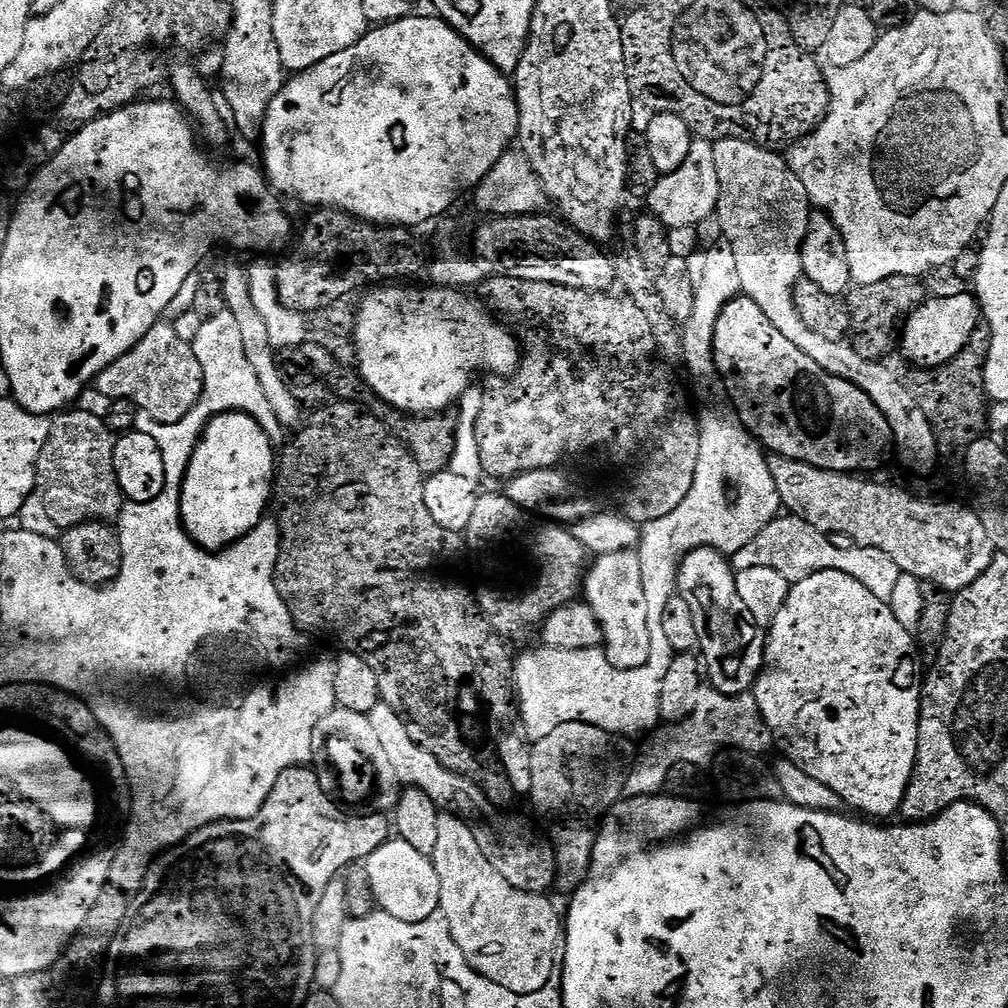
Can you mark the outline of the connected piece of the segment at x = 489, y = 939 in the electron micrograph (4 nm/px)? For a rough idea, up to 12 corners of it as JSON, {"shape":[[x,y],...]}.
{"shape":[[455,814],[444,907],[470,958],[519,992],[562,970],[564,912],[526,894]]}

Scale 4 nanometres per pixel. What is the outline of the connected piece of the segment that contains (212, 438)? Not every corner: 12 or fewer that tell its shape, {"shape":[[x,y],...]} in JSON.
{"shape":[[244,410],[207,421],[180,487],[205,552],[257,528],[278,452]]}

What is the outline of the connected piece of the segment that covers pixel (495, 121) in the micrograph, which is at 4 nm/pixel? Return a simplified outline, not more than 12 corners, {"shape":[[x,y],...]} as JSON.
{"shape":[[439,15],[272,99],[281,197],[419,229],[517,139],[514,84]]}

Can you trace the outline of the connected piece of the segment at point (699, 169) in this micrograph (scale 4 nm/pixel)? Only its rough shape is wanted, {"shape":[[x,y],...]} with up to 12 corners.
{"shape":[[711,140],[661,175],[646,203],[669,230],[715,213],[720,187]]}

